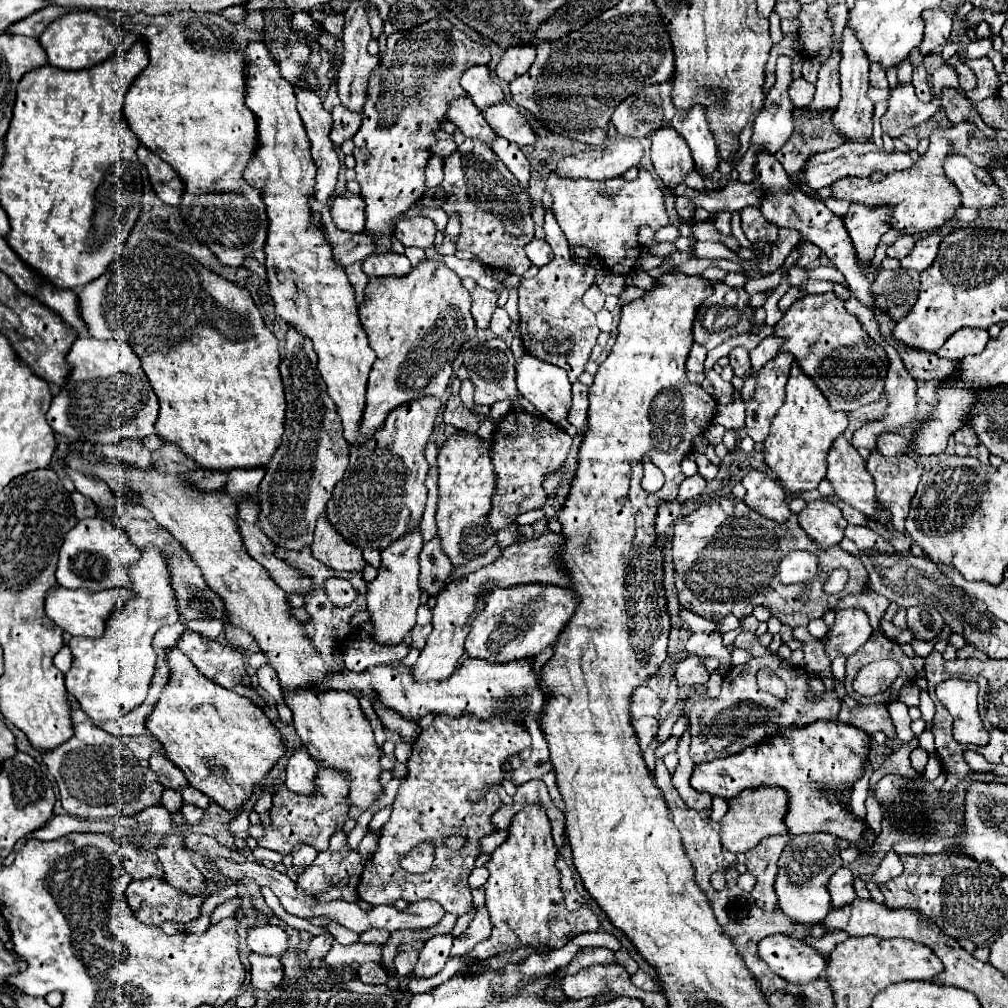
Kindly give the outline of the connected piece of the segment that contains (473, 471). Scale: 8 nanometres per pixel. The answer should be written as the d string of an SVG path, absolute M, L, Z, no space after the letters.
M460 429L446 437L444 445L438 451L440 501L436 511L436 523L444 553L452 559L454 567L464 565L466 561L488 551L496 543L496 531L490 527L488 521L498 481L490 451L492 439L484 439L478 433L468 433Z

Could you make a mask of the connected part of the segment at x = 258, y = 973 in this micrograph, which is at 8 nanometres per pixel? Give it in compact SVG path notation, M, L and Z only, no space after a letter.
M252 953L250 955L250 977L252 987L264 993L274 991L284 981L284 967L278 957L262 957Z

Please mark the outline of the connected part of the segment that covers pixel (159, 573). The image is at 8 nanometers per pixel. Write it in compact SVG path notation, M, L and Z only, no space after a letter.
M146 547L142 551L140 561L130 567L130 575L136 597L124 603L124 607L118 607L118 611L110 617L106 635L100 639L72 637L68 643L74 661L72 669L66 673L66 689L78 699L82 711L94 721L118 719L146 699L156 665L156 651L152 647L154 633L160 627L178 621L174 605L176 597L168 585L166 563L156 547Z

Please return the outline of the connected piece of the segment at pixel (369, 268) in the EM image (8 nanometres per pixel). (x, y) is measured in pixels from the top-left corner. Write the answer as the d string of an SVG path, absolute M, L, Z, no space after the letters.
M370 253L362 261L362 269L368 277L380 277L380 275L406 275L410 269L410 261L402 253Z

